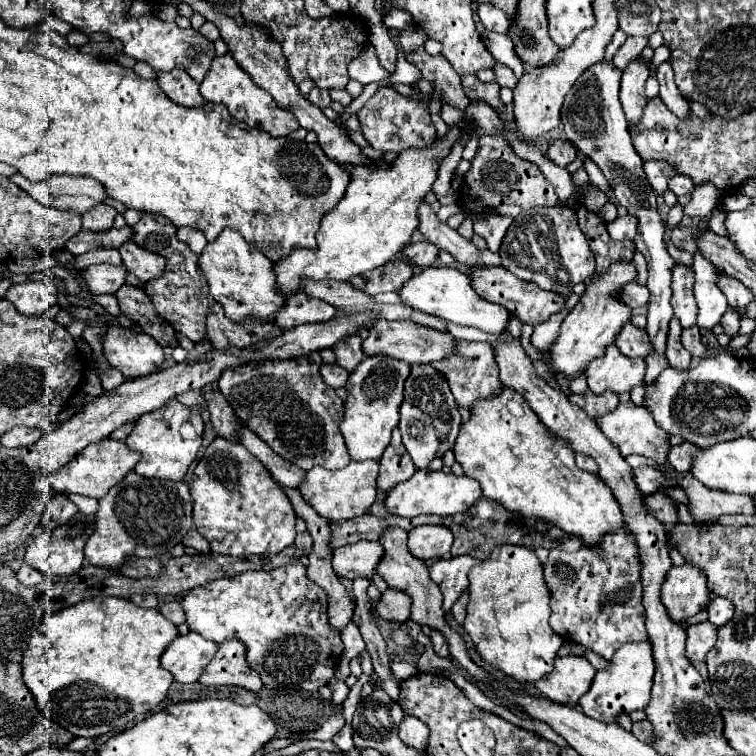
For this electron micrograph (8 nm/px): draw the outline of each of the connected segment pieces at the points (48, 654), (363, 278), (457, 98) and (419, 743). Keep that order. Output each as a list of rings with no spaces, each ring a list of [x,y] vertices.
[[[115,596],[87,598],[43,620],[37,634],[31,636],[29,648],[23,656],[23,680],[35,696],[39,710],[51,722],[67,728],[75,736],[115,736],[151,716],[167,696],[173,674],[165,670],[159,660],[163,650],[177,636],[177,626],[167,622],[157,608],[139,608],[133,602]]]
[[[395,258],[367,274],[353,276],[349,280],[351,286],[357,290],[367,292],[369,296],[375,296],[379,292],[395,292],[401,290],[403,284],[407,284],[413,276],[413,264],[407,258]]]
[[[419,46],[413,52],[405,52],[407,60],[417,66],[425,80],[431,80],[435,90],[443,94],[443,102],[453,104],[459,110],[465,110],[469,106],[469,98],[463,94],[459,74],[453,70],[447,59],[441,54],[431,56],[425,52],[423,46]]]
[[[405,716],[401,726],[399,726],[399,738],[417,750],[425,750],[427,748],[427,740],[429,740],[429,730],[423,722],[419,722],[417,718]]]

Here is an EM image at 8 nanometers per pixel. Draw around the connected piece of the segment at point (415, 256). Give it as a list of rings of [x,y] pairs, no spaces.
[[[423,240],[423,242],[417,242],[417,244],[405,246],[403,252],[405,252],[405,256],[407,256],[413,264],[417,264],[417,266],[421,266],[421,268],[427,268],[427,266],[431,266],[431,264],[437,260],[439,248],[437,248],[435,244],[431,244],[431,242]]]

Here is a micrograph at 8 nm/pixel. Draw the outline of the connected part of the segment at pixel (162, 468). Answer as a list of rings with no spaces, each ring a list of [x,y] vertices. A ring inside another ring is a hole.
[[[175,398],[169,400],[161,410],[143,414],[137,422],[133,432],[127,436],[127,446],[141,452],[141,460],[135,466],[135,472],[145,478],[161,478],[161,480],[175,480],[181,482],[189,464],[195,460],[197,450],[201,446],[203,434],[203,420],[197,410],[179,404]]]

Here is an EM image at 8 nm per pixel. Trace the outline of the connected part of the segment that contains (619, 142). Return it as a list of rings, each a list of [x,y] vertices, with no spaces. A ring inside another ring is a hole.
[[[597,62],[589,66],[567,94],[561,108],[561,122],[569,142],[573,142],[583,156],[593,160],[601,168],[601,172],[611,184],[617,204],[625,206],[631,216],[639,218],[639,228],[633,242],[637,250],[643,252],[649,268],[647,288],[651,290],[651,298],[649,298],[649,312],[647,312],[647,334],[651,342],[655,342],[655,350],[651,358],[647,358],[645,382],[651,382],[661,370],[667,368],[667,358],[663,350],[665,350],[669,320],[673,318],[673,308],[669,300],[671,300],[671,270],[675,262],[669,256],[663,240],[665,228],[657,212],[657,194],[655,190],[651,190],[651,184],[647,182],[643,172],[643,160],[639,158],[639,154],[635,154],[635,148],[631,144],[629,126],[627,120],[623,118],[623,110],[619,104],[619,82],[621,82],[621,70],[617,66],[609,62]]]

